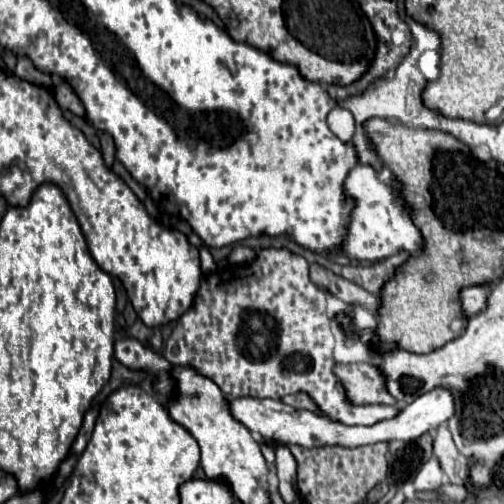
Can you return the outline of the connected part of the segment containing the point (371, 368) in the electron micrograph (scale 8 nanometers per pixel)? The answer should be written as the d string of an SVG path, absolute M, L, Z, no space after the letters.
M335 364L335 374L353 404L397 404L385 388L385 374L377 364Z

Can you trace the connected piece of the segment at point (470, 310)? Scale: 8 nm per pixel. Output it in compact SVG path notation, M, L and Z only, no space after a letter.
M477 284L477 286L461 288L459 300L461 300L461 310L463 310L465 318L471 318L477 312L483 312L485 310L489 288L491 288L491 284Z

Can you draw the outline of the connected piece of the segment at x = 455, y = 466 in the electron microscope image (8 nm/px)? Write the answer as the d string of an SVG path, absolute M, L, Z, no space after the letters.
M447 426L437 428L435 442L433 442L433 452L437 454L437 458L441 462L441 468L449 476L449 482L453 482L453 484L465 484L467 482L469 460L453 444L453 438L451 438L451 432L447 430Z

